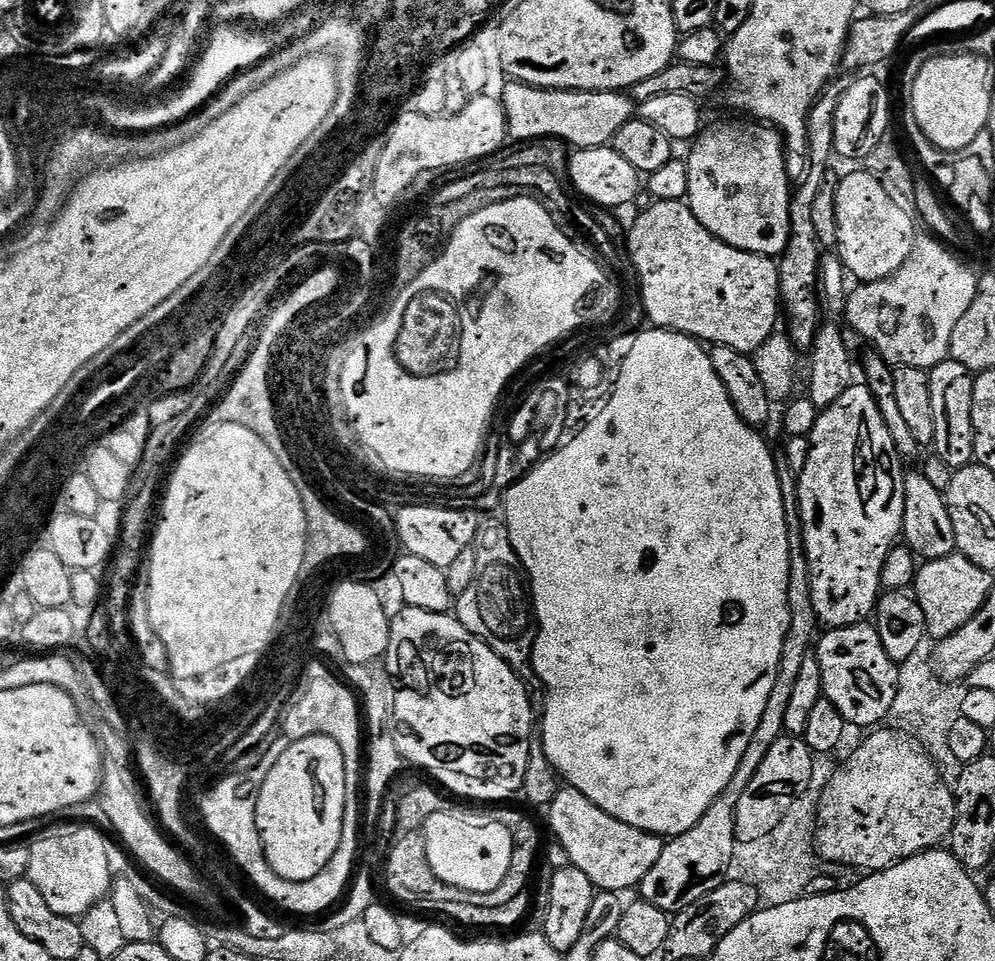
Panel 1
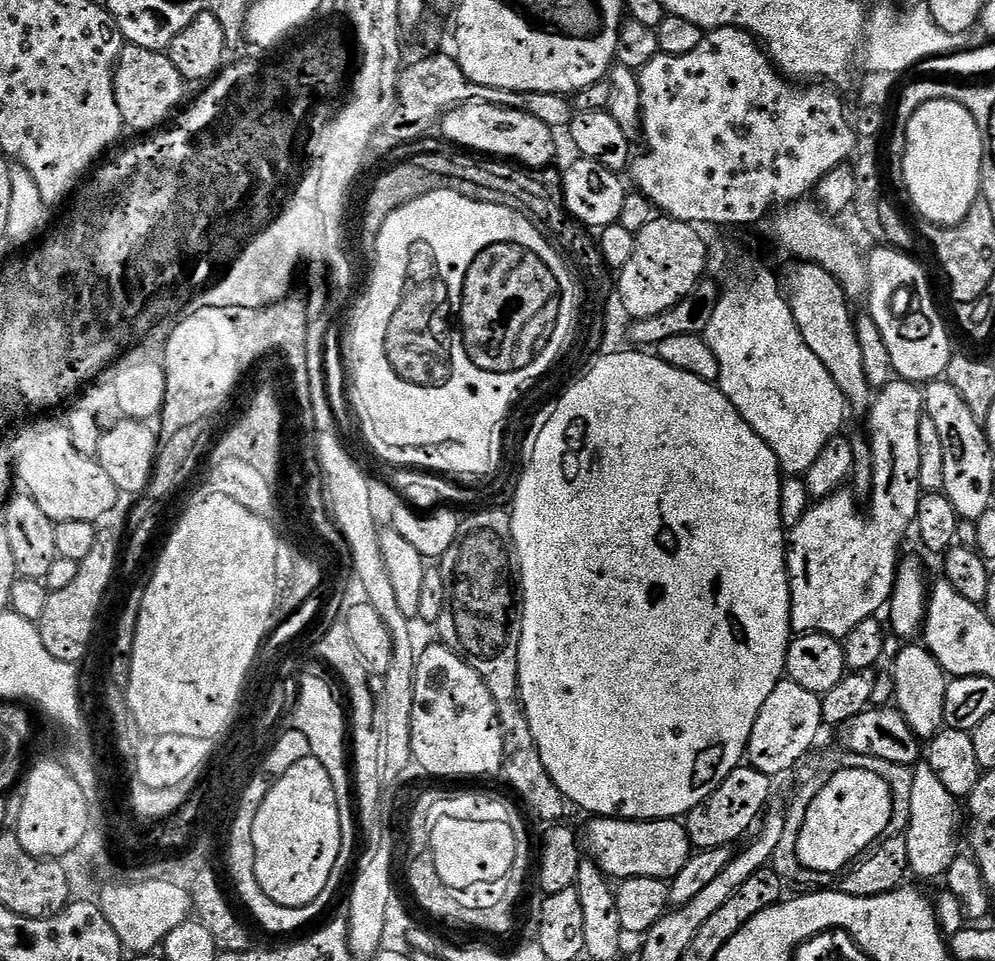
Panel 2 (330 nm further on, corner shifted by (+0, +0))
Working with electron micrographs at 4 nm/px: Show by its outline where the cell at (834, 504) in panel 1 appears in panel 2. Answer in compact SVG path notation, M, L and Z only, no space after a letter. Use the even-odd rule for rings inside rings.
M892 378L884 388L875 393L874 399L866 413L868 426L866 425L866 433L868 435L869 446L872 448L873 456L873 494L870 507L867 509L868 517L864 517L861 509L858 507L856 500L852 497L851 491L841 490L828 496L824 500L817 500L809 507L808 513L798 522L798 526L794 526L786 536L786 559L788 561L788 585L790 586L790 594L792 595L792 632L803 634L806 632L821 632L827 636L843 638L850 634L850 630L854 630L854 626L858 626L858 622L866 622L873 619L877 615L876 611L880 607L883 609L889 603L892 594L892 588L895 586L896 569L898 561L901 559L900 543L904 540L904 535L909 535L910 529L913 527L916 515L918 514L918 502L921 498L920 483L918 482L918 430L922 413L924 412L924 393L911 380L901 380Z

